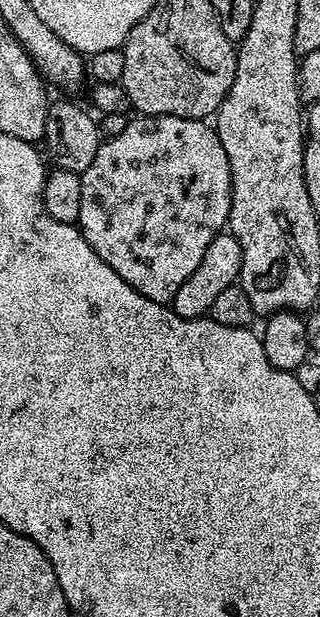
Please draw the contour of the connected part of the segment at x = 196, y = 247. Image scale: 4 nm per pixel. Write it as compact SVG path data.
M136 115L121 134L104 139L97 158L81 174L81 214L77 225L93 250L133 290L158 304L170 305L181 282L201 266L209 242L231 219L231 171L225 146L210 123L176 116Z

